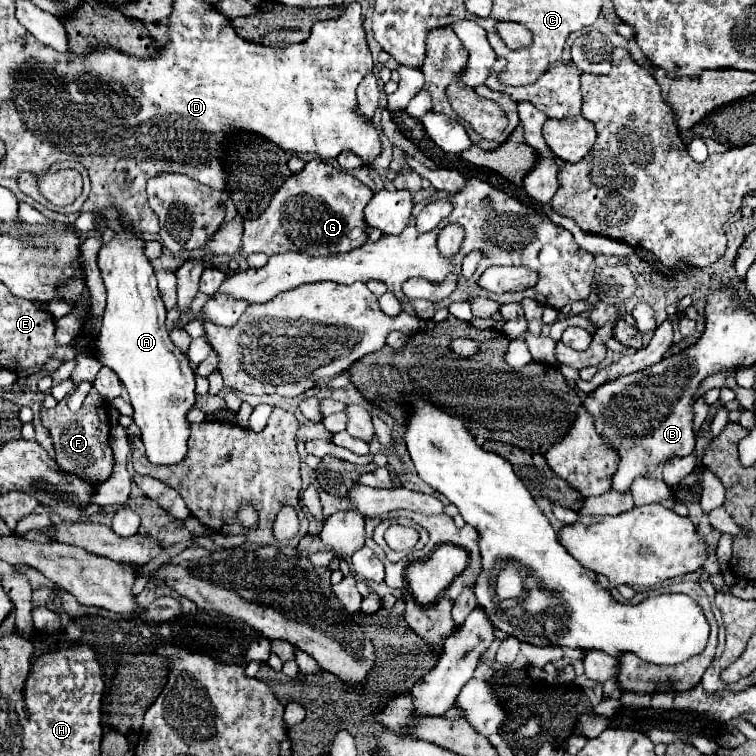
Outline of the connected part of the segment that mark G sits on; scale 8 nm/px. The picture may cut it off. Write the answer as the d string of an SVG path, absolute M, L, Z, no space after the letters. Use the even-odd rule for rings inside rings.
M309 160L301 172L283 182L259 220L245 220L243 254L263 252L273 256L295 250L309 256L331 256L351 252L369 238L363 210L371 198L373 192L349 172L319 160Z

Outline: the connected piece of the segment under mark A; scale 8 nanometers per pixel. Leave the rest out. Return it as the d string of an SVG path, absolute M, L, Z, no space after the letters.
M125 228L123 234L117 234L115 240L103 244L103 248L99 250L99 268L107 286L107 308L103 314L101 338L97 340L93 352L101 360L101 364L117 372L117 376L125 384L135 408L133 420L141 428L147 458L155 464L177 464L177 460L183 460L183 456L187 454L189 424L185 416L195 404L195 374L189 366L187 356L169 340L169 332L165 328L165 308L157 292L155 272L147 256L143 254L143 238Z

